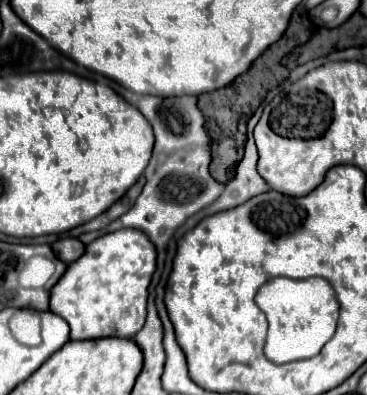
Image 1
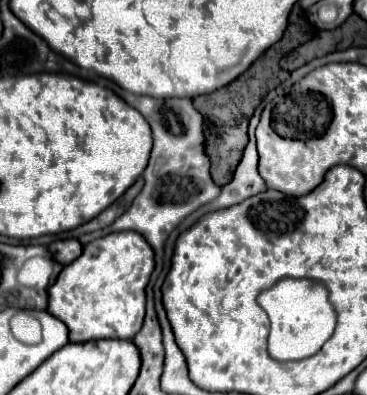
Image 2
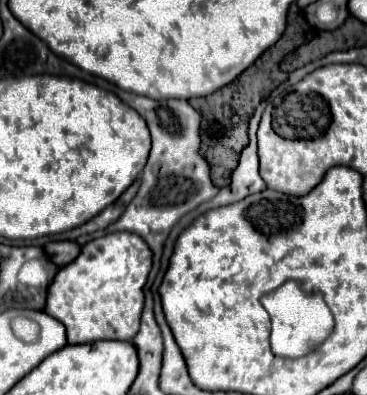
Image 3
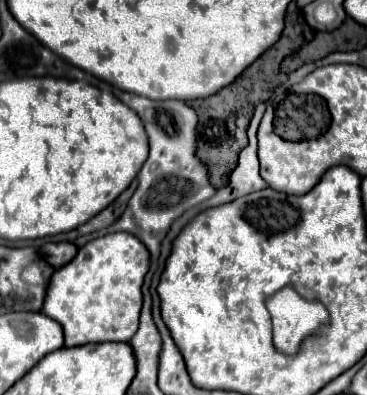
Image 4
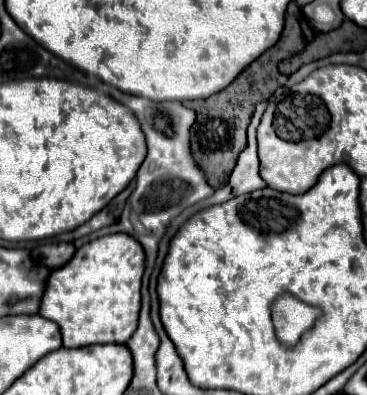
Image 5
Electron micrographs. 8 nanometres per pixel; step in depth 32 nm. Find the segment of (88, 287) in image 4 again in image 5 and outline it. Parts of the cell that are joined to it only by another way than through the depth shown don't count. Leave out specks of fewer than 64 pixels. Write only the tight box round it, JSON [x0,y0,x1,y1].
[38,232,144,348]

